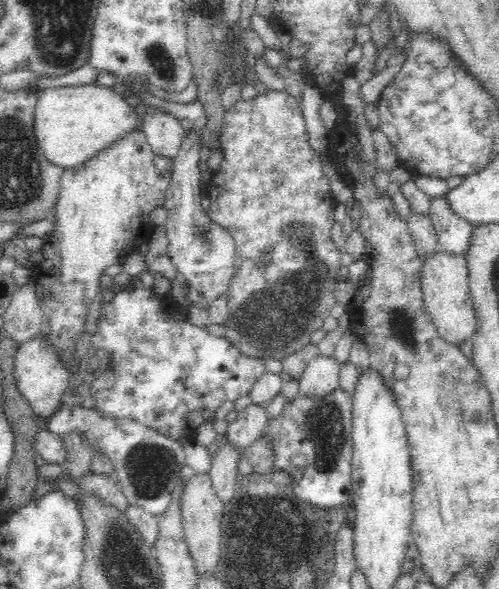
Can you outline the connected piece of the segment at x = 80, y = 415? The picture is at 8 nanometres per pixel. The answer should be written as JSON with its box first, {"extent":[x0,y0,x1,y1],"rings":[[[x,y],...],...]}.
{"extent":[43,402,186,515],"rings":[[[67,402],[61,405],[60,409],[48,419],[44,420],[43,429],[57,433],[62,436],[69,430],[79,430],[89,438],[91,449],[99,448],[111,456],[114,466],[115,479],[120,483],[127,499],[135,505],[153,515],[163,513],[172,500],[173,489],[177,486],[177,481],[186,471],[186,455],[180,443],[162,436],[157,430],[143,427],[133,420],[107,418],[97,414],[94,409],[85,409],[85,407],[74,402]]]}

